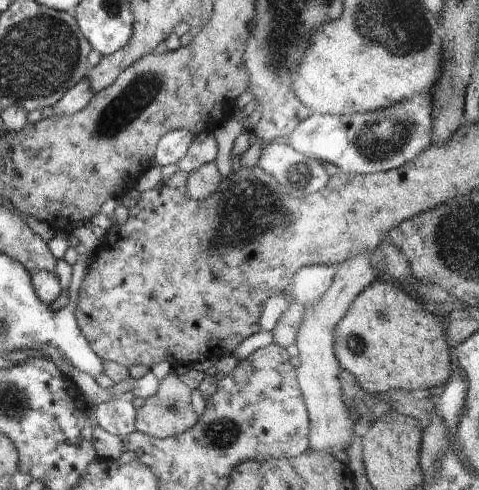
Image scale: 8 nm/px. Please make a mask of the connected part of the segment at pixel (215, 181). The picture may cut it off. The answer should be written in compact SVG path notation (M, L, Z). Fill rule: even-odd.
M215 161L203 164L194 172L189 172L183 191L190 199L204 200L218 190L222 177Z

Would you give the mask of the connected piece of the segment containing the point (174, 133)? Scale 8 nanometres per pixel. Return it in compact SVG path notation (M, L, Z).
M174 129L167 132L157 142L154 153L156 165L177 164L188 152L195 135L184 129Z

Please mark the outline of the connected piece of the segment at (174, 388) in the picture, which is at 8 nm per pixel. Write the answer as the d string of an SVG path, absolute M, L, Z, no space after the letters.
M178 371L168 373L159 380L156 394L147 398L142 407L136 409L135 427L138 431L157 439L175 437L192 428L197 421L197 415L192 409L191 389L178 377Z

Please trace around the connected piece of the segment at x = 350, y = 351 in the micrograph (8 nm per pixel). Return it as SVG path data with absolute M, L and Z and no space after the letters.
M379 278L366 287L352 301L346 316L336 325L334 350L343 370L351 372L365 392L389 392L396 388L440 388L452 376L451 344L446 337L443 322L424 308L422 300L414 300L403 288L388 278Z

